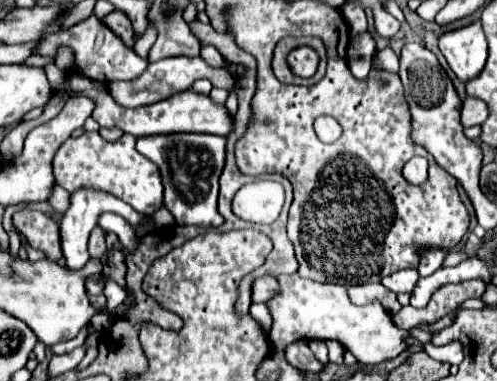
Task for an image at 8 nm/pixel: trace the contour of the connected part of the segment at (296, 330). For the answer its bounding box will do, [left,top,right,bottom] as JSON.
[267,273,409,365]

